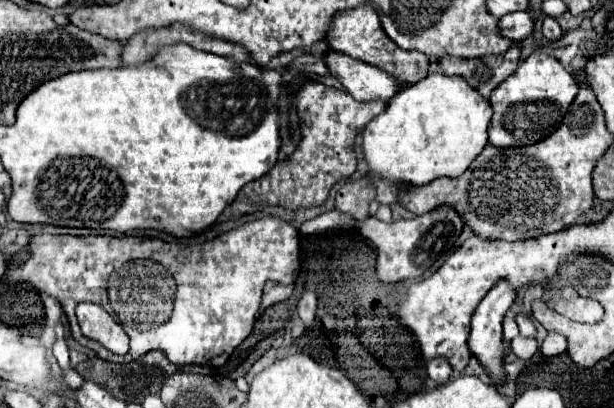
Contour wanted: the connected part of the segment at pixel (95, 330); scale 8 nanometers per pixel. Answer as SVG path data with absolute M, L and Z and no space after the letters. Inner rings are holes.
M79 303L75 313L85 337L99 341L105 349L119 355L125 355L129 351L127 333L119 323L115 323L109 317L109 313L103 307L97 307L95 303Z

